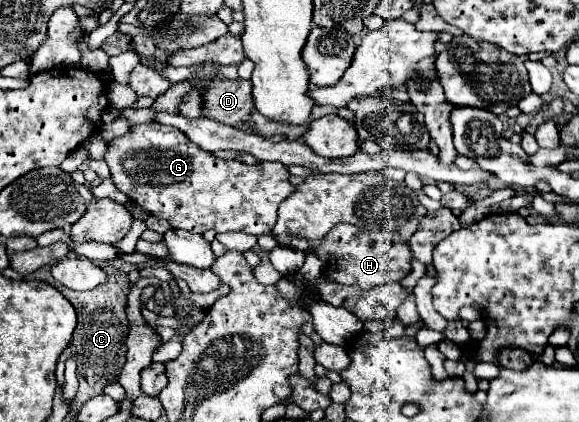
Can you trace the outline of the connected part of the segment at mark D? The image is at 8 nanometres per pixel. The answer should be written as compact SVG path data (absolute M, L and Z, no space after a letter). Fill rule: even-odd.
M221 76L203 78L203 116L209 120L217 120L221 124L245 124L251 120L251 112L255 110L251 96L251 80L227 80Z

